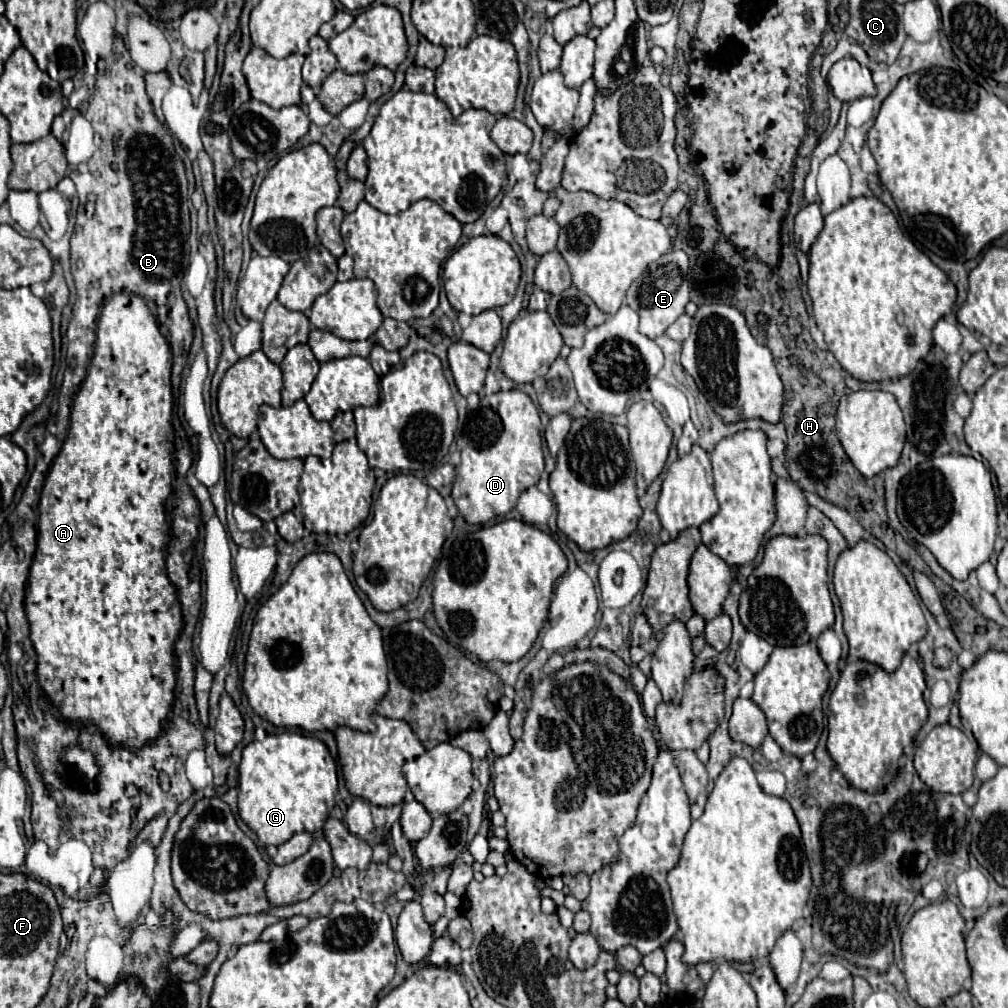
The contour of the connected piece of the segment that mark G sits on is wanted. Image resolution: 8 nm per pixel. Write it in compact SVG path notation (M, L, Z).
M283 732L267 736L263 742L253 740L243 748L243 760L239 764L239 816L265 846L281 846L297 832L317 832L323 828L329 815L342 820L344 815L341 809L335 806L334 800L337 789L335 760L331 758L327 746L317 738L297 732Z

